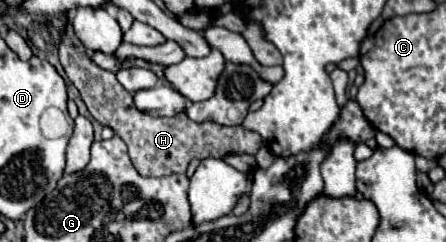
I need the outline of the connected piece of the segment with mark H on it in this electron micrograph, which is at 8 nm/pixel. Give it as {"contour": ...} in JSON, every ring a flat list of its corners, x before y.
{"contour":[[71,26,61,40,59,60,67,78,79,90,89,114,101,126,113,128,115,134,125,140,125,144,129,146,133,166,141,176,177,174,185,172,193,158,203,160,203,158,225,158,227,154,257,154,259,148,263,146,263,138,253,130,245,130,243,126,221,126,217,122,197,124,185,112,173,118,159,118,137,110,137,106,133,106,133,96,117,82,115,74,91,62,87,48,77,40]]}

